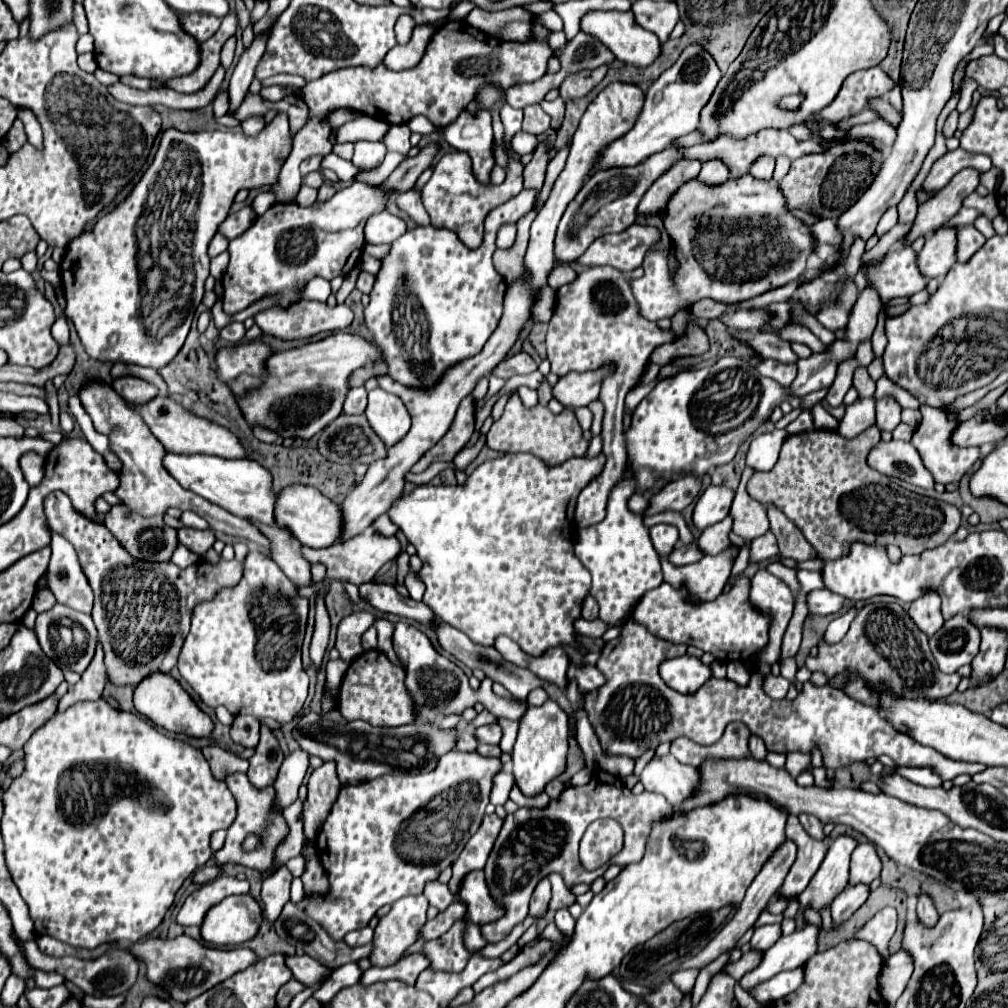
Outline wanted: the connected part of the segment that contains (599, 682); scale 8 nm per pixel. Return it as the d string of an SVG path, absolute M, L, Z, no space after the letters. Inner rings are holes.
M570 659L570 667L568 667L568 673L566 673L566 679L568 683L574 679L576 685L578 685L578 693L584 697L592 691L596 691L598 687L602 687L606 683L604 675L596 669L596 665L574 665L574 661Z

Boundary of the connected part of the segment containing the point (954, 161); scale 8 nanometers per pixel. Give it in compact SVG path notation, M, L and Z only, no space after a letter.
M956 149L956 151L948 151L946 155L942 155L930 169L926 181L924 181L924 189L926 191L940 191L942 187L946 187L950 183L950 179L966 169L966 167L974 167L980 173L988 171L992 167L992 161L988 155L984 153L968 153L964 149Z

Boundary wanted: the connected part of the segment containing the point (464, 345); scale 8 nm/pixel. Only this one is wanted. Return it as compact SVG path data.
M522 191L504 205L498 205L488 213L484 221L484 243L478 249L468 249L456 233L448 229L436 229L432 225L414 227L400 239L390 243L390 251L382 257L382 267L376 273L374 287L370 291L370 305L364 309L366 325L374 335L374 343L384 353L384 363L390 367L390 377L408 387L434 385L444 369L456 365L462 359L474 357L482 351L488 337L496 331L502 317L506 283L492 265L492 253L496 251L496 231L502 223L516 223L524 213L532 209L534 193Z

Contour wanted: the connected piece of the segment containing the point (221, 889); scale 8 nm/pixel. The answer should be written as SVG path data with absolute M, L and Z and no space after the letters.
M220 875L186 897L176 921L180 925L202 925L204 915L212 905L220 903L228 895L244 895L248 893L248 889L250 889L250 883L246 879L238 881L236 877Z

